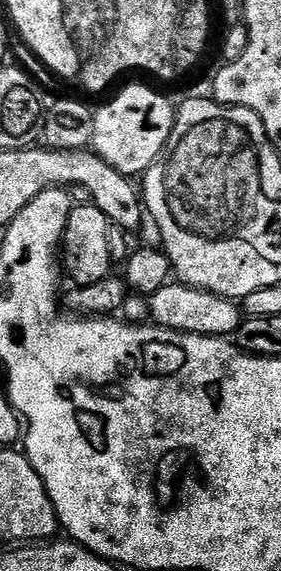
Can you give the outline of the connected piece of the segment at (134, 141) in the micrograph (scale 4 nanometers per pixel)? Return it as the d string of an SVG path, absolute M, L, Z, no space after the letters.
M127 87L116 99L111 99L100 111L94 112L93 137L90 146L95 154L100 155L117 173L128 177L142 176L143 172L160 159L167 151L167 142L175 128L176 104L170 103L163 95L158 95L151 87Z

